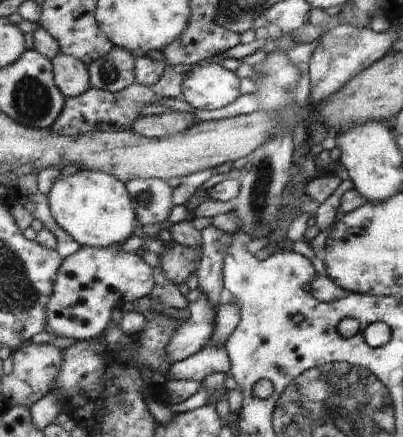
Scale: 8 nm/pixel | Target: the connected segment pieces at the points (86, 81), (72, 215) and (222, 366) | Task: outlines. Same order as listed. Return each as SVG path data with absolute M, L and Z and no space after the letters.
M62 52L52 62L55 83L65 97L79 97L92 89L87 63Z
M79 170L73 175L61 176L55 182L48 202L55 221L81 247L99 249L113 244L121 246L139 228L139 218L126 183L105 172Z
M211 346L199 349L195 354L189 355L185 360L173 363L171 370L165 374L167 380L197 380L200 382L209 374L228 374L229 359L225 354L224 346Z

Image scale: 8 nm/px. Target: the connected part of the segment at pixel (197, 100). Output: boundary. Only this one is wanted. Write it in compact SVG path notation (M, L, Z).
M220 63L191 66L181 86L183 99L197 110L221 108L239 96L239 80Z

